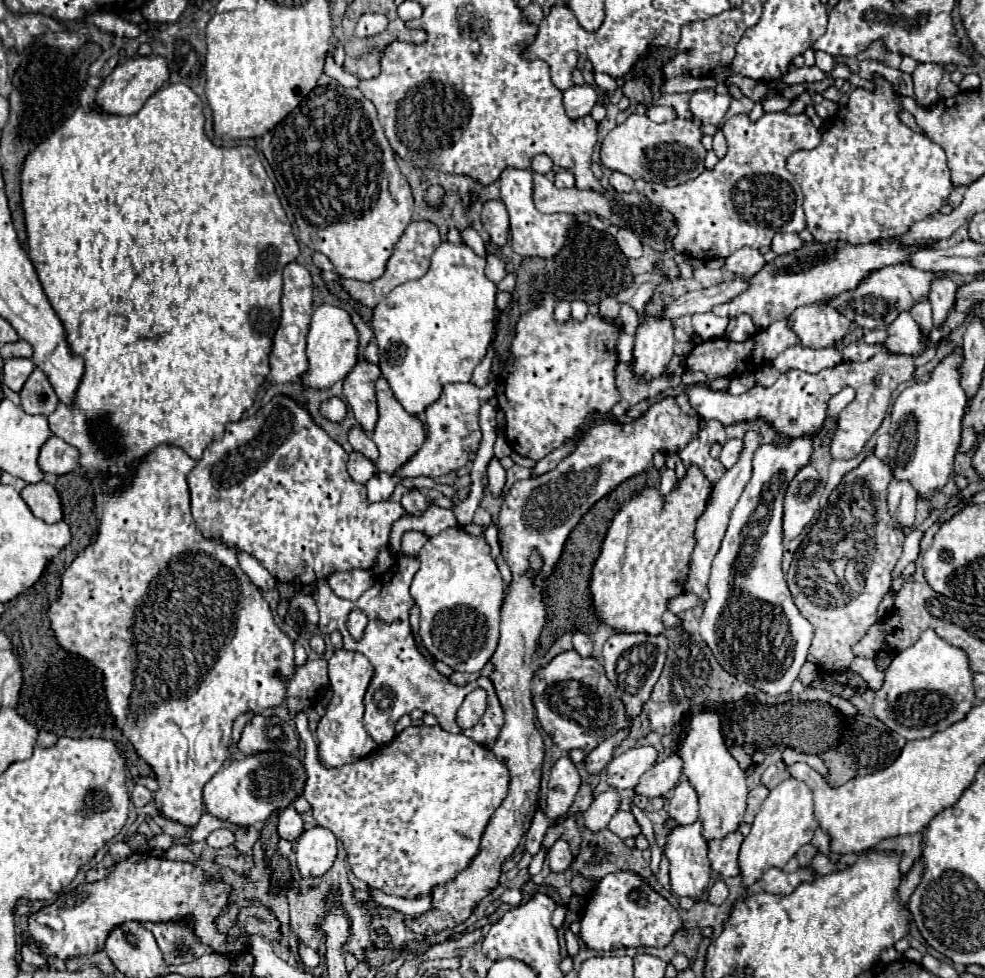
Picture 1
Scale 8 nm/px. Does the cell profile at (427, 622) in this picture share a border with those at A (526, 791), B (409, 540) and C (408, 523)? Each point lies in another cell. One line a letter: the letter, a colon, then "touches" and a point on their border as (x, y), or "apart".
A: touches (497, 642)
B: touches (422, 545)
C: touches (444, 529)

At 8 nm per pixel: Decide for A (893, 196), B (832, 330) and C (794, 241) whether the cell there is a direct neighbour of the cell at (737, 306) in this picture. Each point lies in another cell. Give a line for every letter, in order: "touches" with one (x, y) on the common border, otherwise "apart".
A: touches (855, 244)
B: touches (803, 305)
C: touches (792, 251)

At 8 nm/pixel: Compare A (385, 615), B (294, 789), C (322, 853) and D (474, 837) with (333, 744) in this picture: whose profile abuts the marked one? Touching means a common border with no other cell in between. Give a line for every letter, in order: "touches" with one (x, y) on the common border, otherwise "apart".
A: touches (366, 693)
B: apart
C: apart
D: touches (344, 763)

